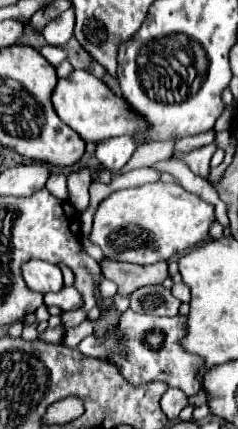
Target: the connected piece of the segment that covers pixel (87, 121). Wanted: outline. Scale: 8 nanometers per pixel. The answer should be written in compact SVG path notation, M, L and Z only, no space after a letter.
M72 70L68 78L58 78L52 90L52 106L60 120L78 132L84 140L100 142L112 136L140 134L144 130L142 118L138 118L120 96L114 96L102 80L84 70Z

